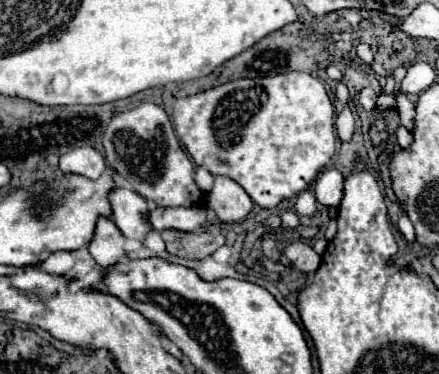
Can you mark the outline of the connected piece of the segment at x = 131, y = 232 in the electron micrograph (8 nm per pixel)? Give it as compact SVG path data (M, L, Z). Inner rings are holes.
M115 188L109 194L109 202L113 208L113 222L125 238L145 240L147 234L153 232L151 224L147 222L149 206L145 198L127 188Z

